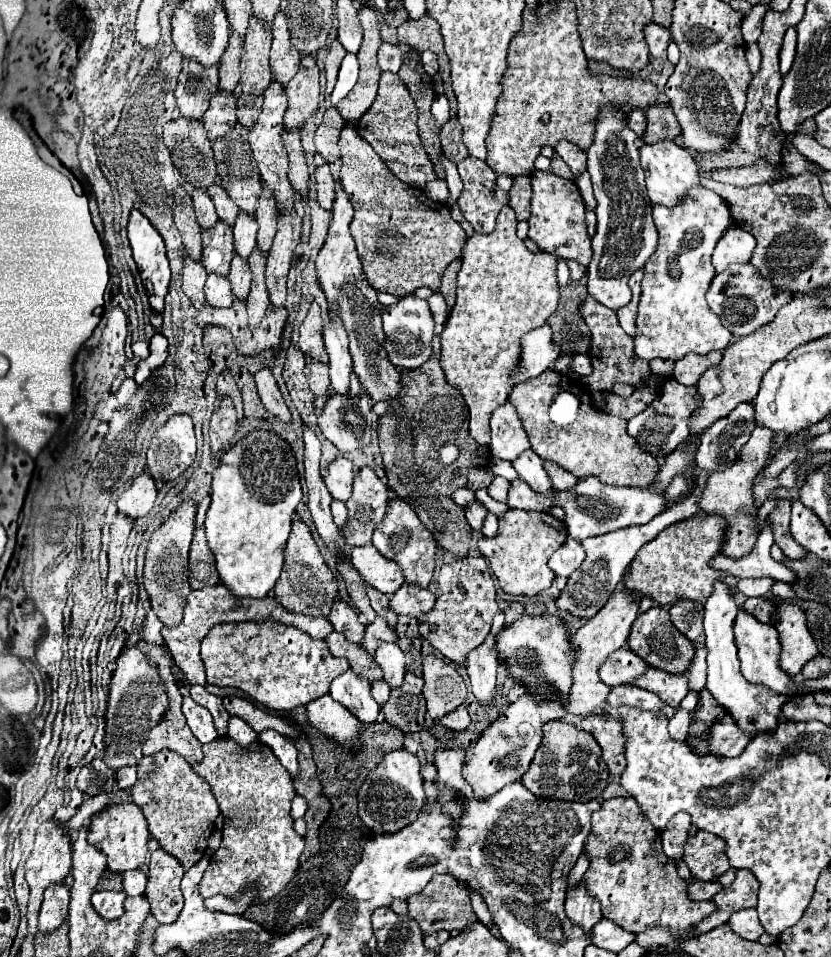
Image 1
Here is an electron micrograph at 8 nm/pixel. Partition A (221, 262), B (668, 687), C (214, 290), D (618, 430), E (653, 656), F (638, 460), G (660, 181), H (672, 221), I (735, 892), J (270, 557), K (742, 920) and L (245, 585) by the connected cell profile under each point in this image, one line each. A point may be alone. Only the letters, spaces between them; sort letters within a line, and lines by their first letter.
A
B
C
D F
E
G
H
I
J L
K

